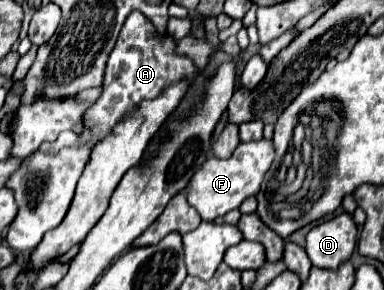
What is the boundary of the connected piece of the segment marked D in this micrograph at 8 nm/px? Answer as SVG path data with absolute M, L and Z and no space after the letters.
M342 212L314 226L306 236L306 254L316 268L336 270L346 262L358 238L358 226L348 212Z

